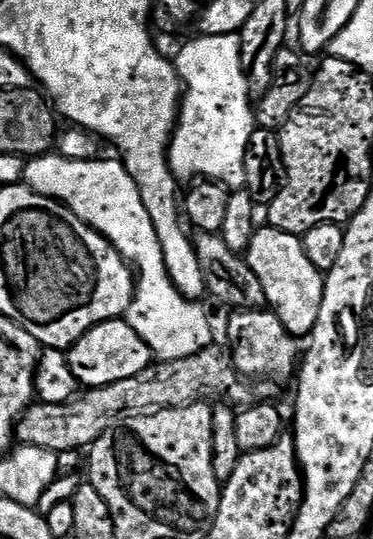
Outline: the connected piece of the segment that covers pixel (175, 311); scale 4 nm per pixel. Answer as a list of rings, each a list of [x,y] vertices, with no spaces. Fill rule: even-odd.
[[[60,154],[33,156],[26,161],[22,183],[45,198],[53,198],[59,203],[65,204],[69,210],[73,210],[73,214],[77,214],[77,218],[81,218],[90,228],[95,228],[102,233],[121,253],[123,259],[133,265],[134,271],[137,273],[135,299],[131,301],[125,319],[129,326],[133,326],[141,334],[141,338],[159,360],[189,358],[189,354],[197,354],[201,350],[212,347],[211,316],[202,308],[202,303],[186,299],[175,288],[174,281],[167,273],[158,230],[150,218],[149,210],[145,208],[137,182],[133,182],[122,159],[101,159],[74,160]]]

